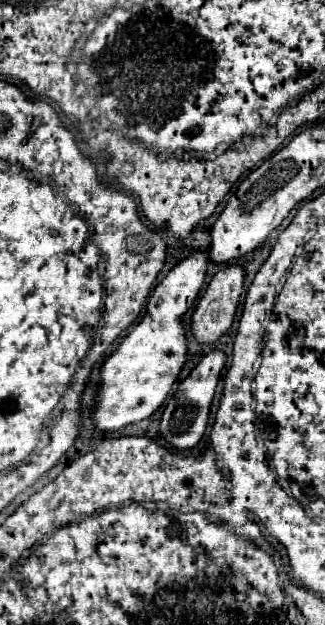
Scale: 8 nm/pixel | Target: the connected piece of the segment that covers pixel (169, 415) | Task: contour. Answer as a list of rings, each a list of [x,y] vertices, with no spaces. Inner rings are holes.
[[[212,349],[208,355],[202,357],[202,361],[192,369],[192,373],[178,385],[176,393],[166,403],[164,415],[160,419],[160,437],[170,447],[180,449],[180,451],[188,451],[202,439],[202,435],[206,431],[206,425],[208,425],[210,403],[212,403],[212,397],[214,397],[224,361],[226,361],[224,353],[220,349]]]

